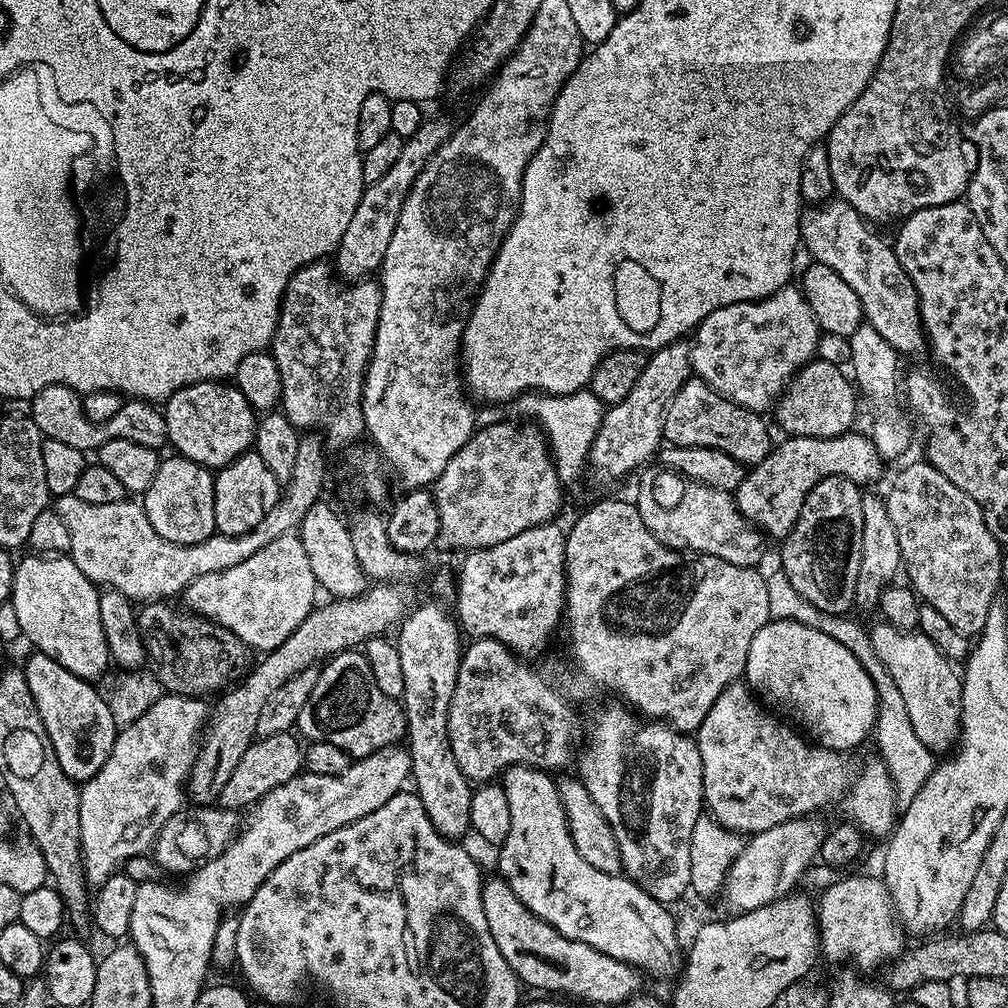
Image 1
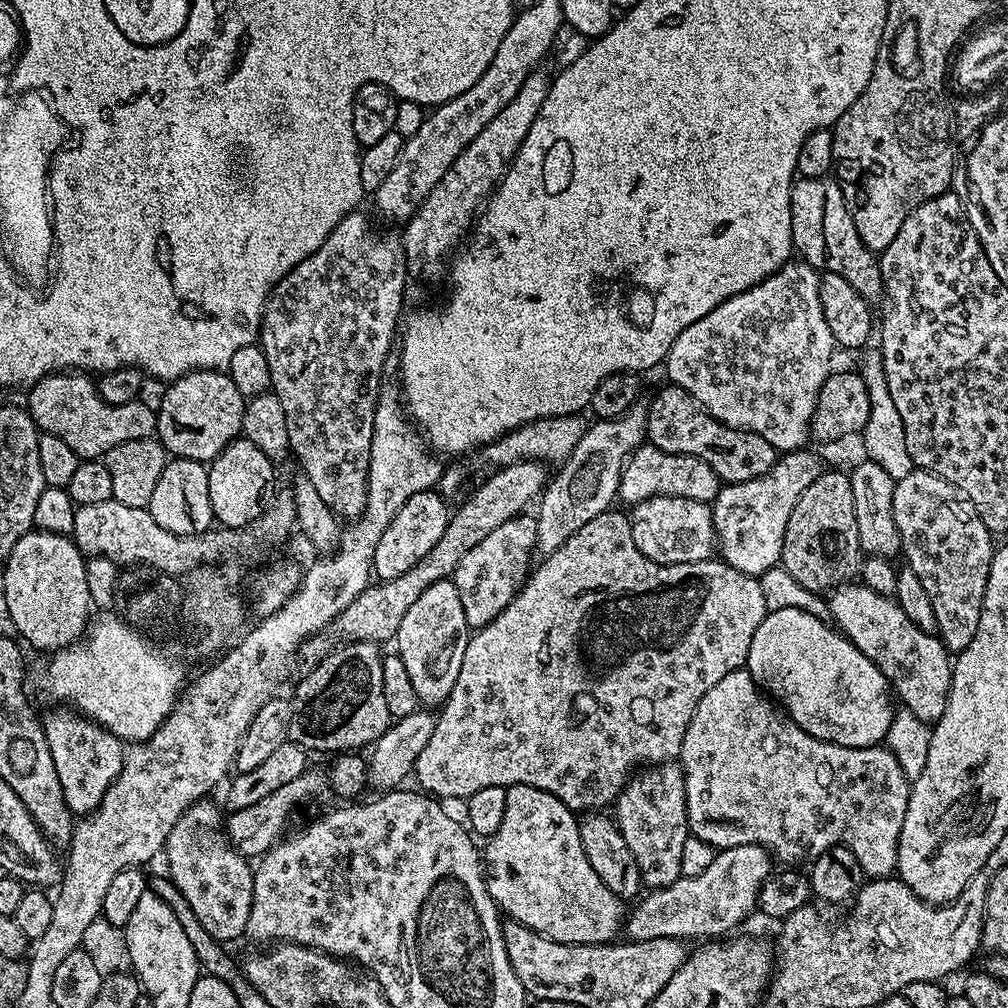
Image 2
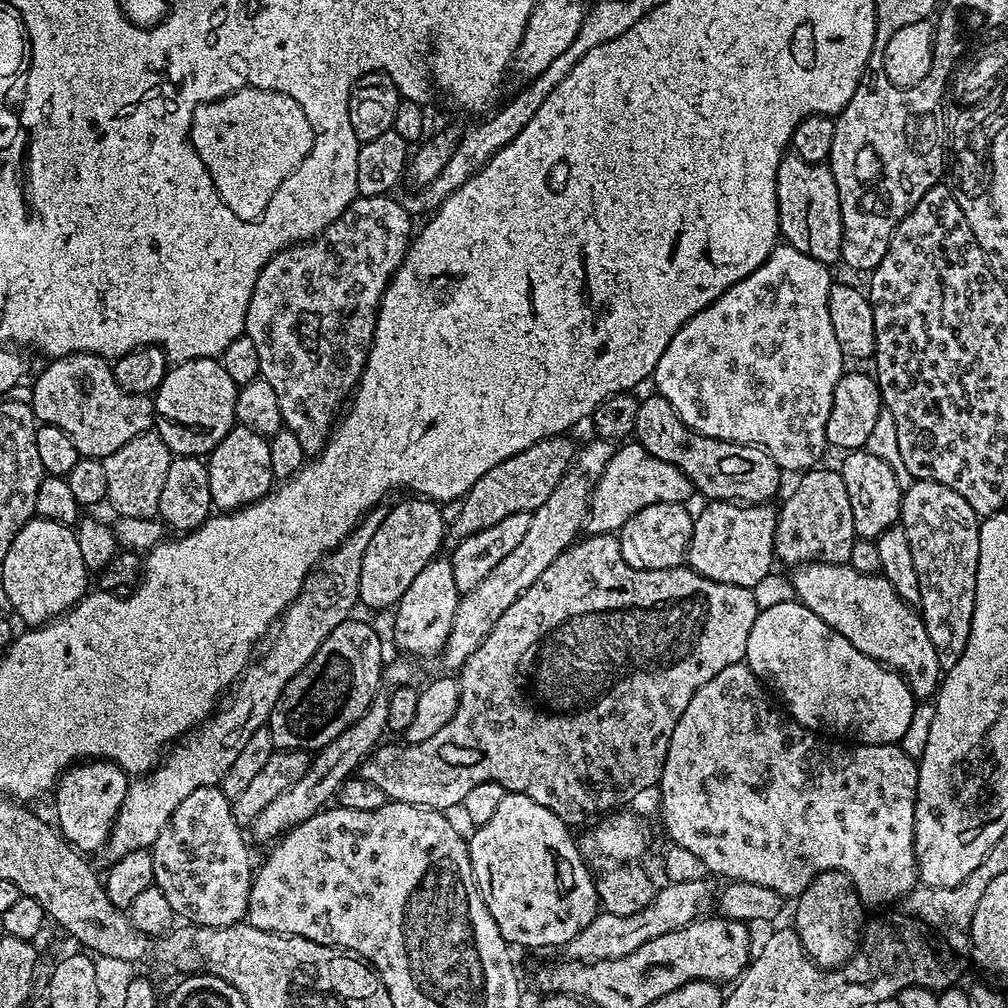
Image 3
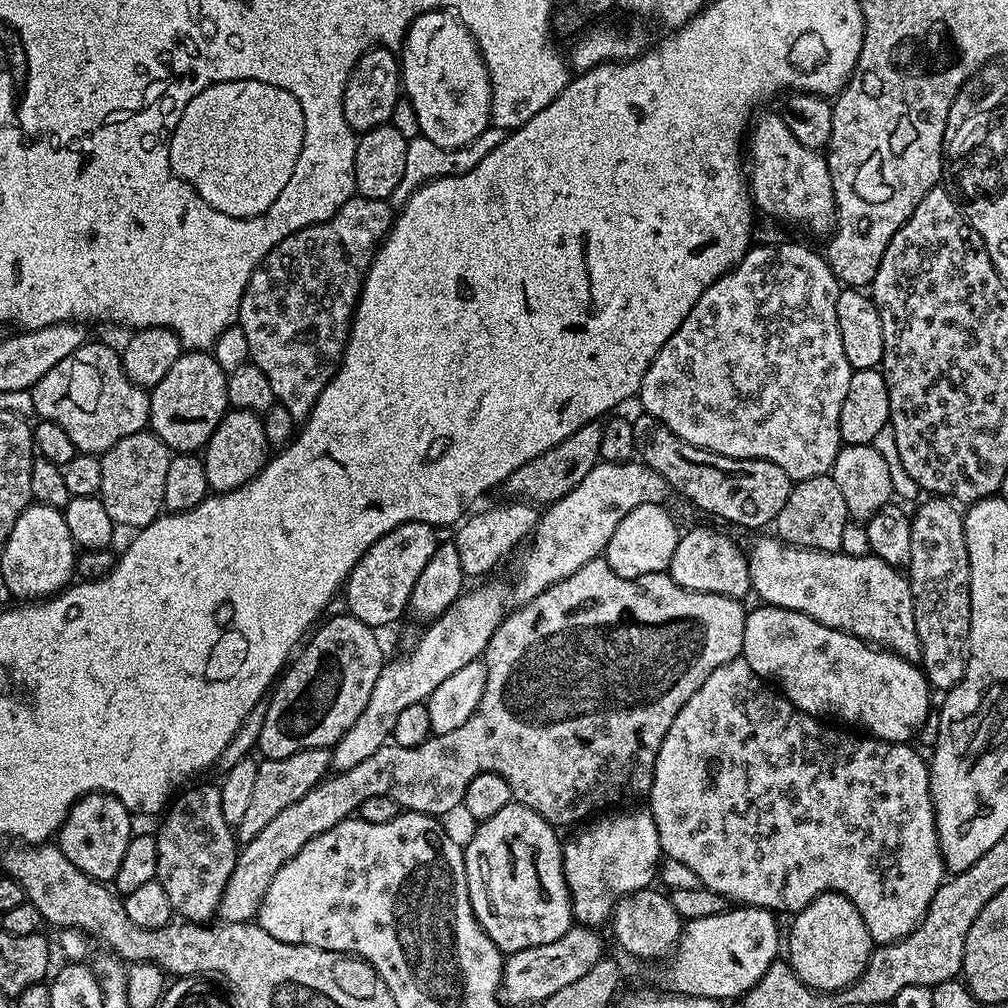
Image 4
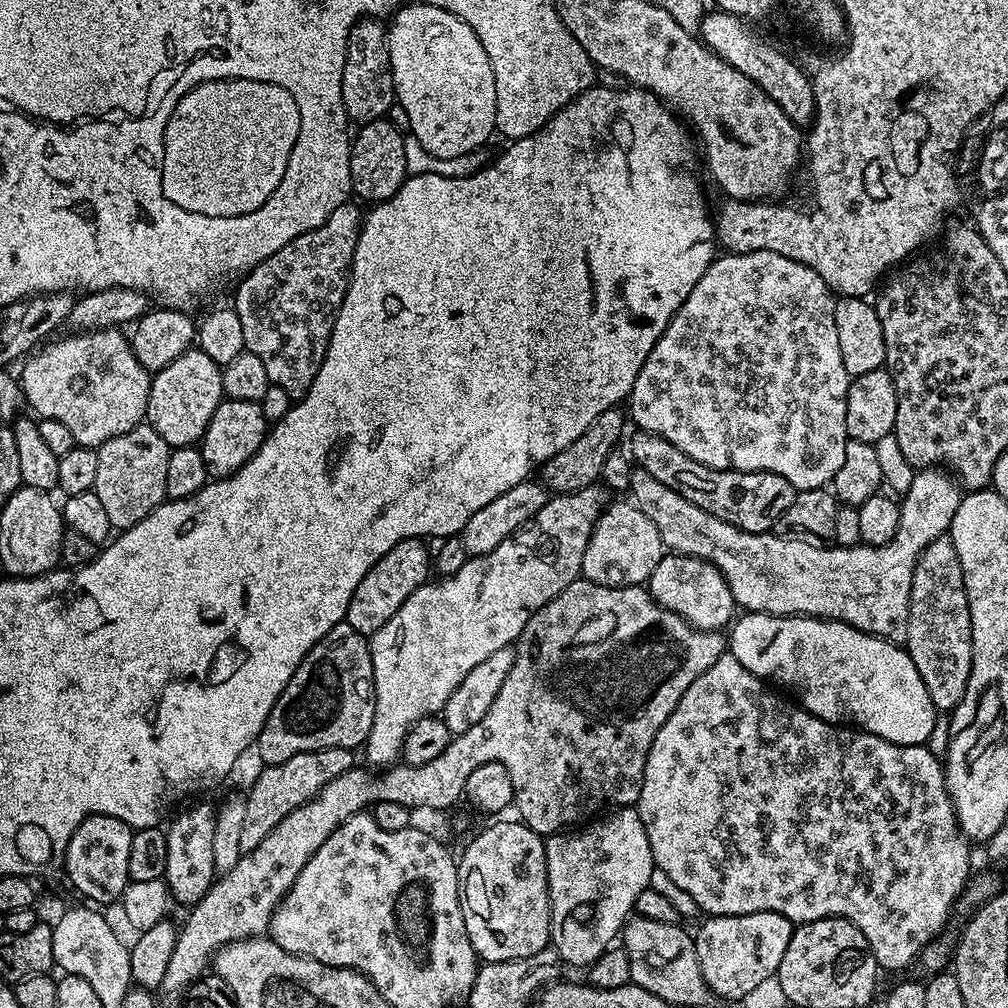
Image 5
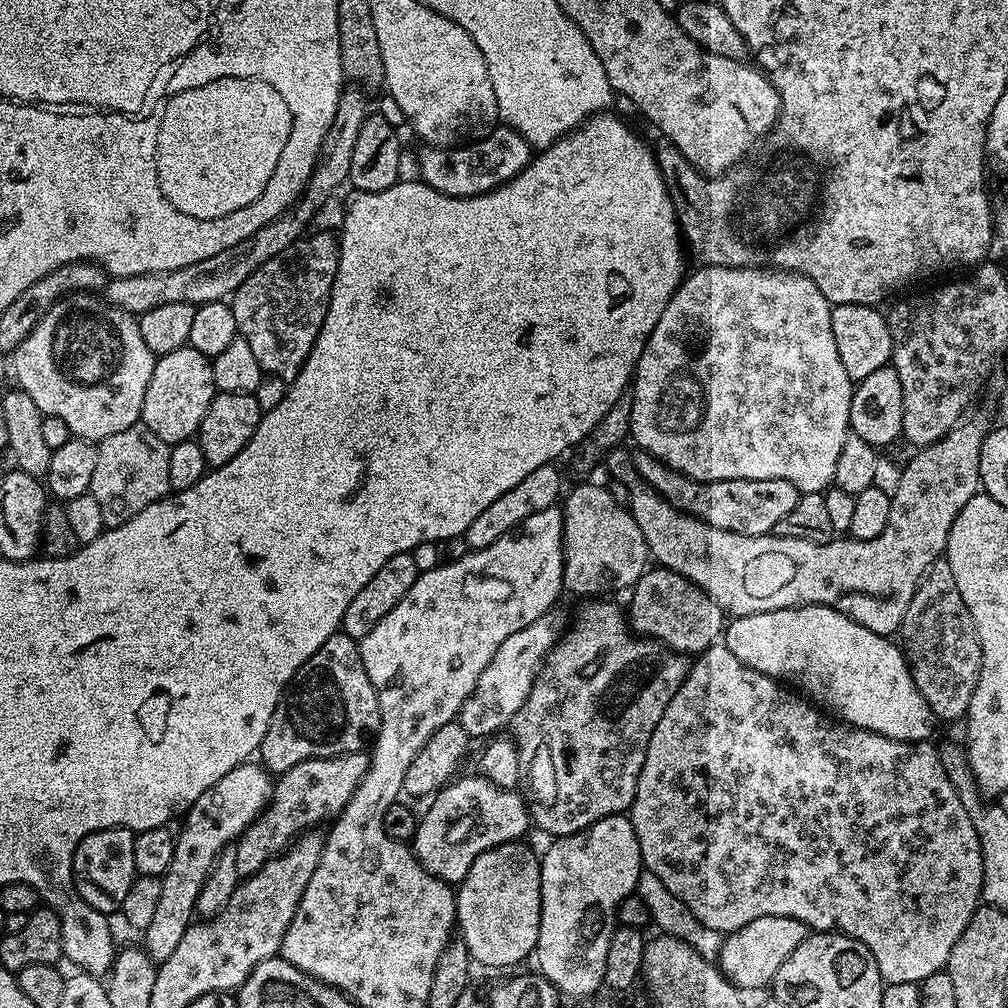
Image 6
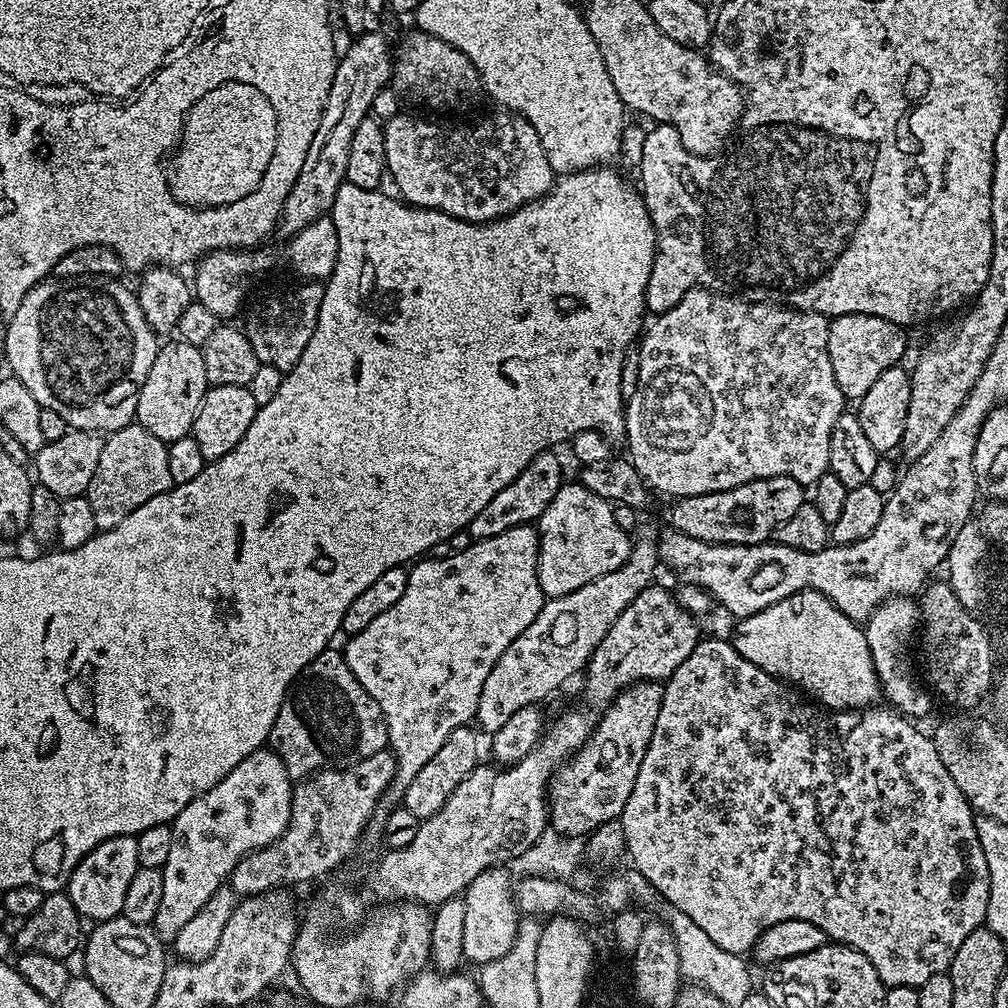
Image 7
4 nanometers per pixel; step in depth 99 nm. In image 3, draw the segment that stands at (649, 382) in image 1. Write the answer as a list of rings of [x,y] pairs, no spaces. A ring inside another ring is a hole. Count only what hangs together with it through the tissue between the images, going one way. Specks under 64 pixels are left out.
[[[592,438],[585,448],[583,445],[562,482],[558,482],[554,494],[550,494],[550,498],[546,498],[546,502],[531,513],[530,527],[526,529],[522,542],[518,542],[518,546],[514,546],[514,550],[510,550],[510,554],[506,554],[506,558],[502,558],[502,562],[498,562],[498,566],[494,566],[494,570],[474,590],[461,595],[453,628],[442,651],[446,667],[453,670],[463,668],[470,654],[482,646],[486,634],[494,630],[498,618],[514,606],[516,599],[533,584],[538,574],[542,574],[542,570],[546,570],[546,566],[550,566],[550,562],[554,562],[554,558],[558,558],[558,554],[576,543],[588,519],[592,490],[602,478],[613,451],[611,440]]]

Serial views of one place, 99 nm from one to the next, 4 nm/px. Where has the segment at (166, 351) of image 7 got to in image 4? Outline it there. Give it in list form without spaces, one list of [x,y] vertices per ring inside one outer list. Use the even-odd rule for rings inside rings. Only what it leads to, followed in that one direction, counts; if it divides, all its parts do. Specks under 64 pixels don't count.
[[[188,350],[180,355],[174,366],[170,367],[170,372],[151,389],[148,418],[151,431],[160,437],[169,450],[176,454],[196,454],[207,444],[229,408],[228,373],[222,370],[222,366],[218,366],[218,362],[207,351]]]

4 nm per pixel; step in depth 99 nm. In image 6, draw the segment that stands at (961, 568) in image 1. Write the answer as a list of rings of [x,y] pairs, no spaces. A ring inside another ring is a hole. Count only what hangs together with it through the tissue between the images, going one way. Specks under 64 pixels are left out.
[[[946,558],[935,560],[916,585],[914,598],[900,623],[898,640],[933,717],[937,721],[967,717],[974,686],[978,686],[982,650],[972,615],[966,610],[966,602],[962,602],[962,594],[958,594],[958,582],[954,582],[954,570],[950,570]]]

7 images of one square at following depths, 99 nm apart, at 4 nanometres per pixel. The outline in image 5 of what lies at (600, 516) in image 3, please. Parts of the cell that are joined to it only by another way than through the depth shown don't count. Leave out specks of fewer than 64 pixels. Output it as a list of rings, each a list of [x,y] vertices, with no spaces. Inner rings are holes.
[[[599,487],[583,488],[577,492],[553,495],[538,510],[534,520],[528,521],[515,536],[506,538],[485,556],[468,556],[457,573],[447,578],[436,578],[426,582],[398,606],[398,614],[382,626],[370,638],[374,686],[376,687],[376,709],[370,734],[362,745],[362,752],[368,755],[372,764],[388,766],[403,753],[404,736],[418,722],[427,716],[443,713],[446,702],[454,690],[490,654],[515,645],[520,639],[526,622],[546,602],[550,602],[570,582],[581,575],[580,567],[586,546],[592,537],[592,527],[600,519],[606,507],[606,499]]]

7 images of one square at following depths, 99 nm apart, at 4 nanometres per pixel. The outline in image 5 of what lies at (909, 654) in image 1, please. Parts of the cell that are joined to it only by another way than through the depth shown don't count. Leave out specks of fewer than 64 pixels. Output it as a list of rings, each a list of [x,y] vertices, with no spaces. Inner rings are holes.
[[[936,466],[917,471],[910,488],[902,493],[899,501],[898,534],[894,534],[894,538],[882,546],[872,548],[859,543],[855,548],[842,548],[821,546],[811,540],[798,540],[768,532],[743,532],[740,528],[730,526],[730,522],[722,522],[722,518],[714,518],[714,514],[706,514],[702,506],[686,502],[678,490],[662,486],[654,474],[646,474],[646,470],[638,467],[633,467],[630,489],[631,503],[640,508],[642,514],[654,522],[654,526],[658,526],[658,534],[665,549],[678,556],[709,560],[726,578],[728,588],[741,609],[769,612],[771,616],[814,616],[821,620],[840,620],[851,628],[893,642],[903,642],[906,638],[910,590],[920,552],[951,529],[961,495],[959,483],[947,471]]]

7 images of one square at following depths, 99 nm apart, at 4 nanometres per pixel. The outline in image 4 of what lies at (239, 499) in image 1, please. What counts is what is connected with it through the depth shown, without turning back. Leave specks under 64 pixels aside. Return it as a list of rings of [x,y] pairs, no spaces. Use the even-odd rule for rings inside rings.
[[[247,408],[225,412],[222,422],[218,422],[214,434],[202,449],[202,459],[206,482],[213,493],[229,492],[254,480],[270,459],[263,419]]]

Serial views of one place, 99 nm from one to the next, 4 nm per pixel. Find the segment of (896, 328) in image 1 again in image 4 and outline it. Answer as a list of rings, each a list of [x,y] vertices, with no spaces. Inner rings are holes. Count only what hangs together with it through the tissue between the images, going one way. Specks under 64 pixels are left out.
[[[768,112],[765,116],[757,115],[750,128],[750,144],[752,140],[752,165],[747,165],[746,179],[752,193],[752,203],[768,216],[776,220],[785,220],[788,224],[801,224],[809,228],[814,235],[831,233],[836,215],[836,191],[830,178],[828,157],[823,151],[807,148],[790,134],[790,126],[786,126],[783,115]]]

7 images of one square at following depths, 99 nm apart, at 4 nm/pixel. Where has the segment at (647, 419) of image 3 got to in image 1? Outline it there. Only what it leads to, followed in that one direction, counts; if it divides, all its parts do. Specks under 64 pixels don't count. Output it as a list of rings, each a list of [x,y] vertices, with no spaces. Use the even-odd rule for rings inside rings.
[[[689,378],[664,409],[664,440],[677,448],[706,446],[710,450],[722,450],[722,454],[730,454],[730,458],[740,464],[755,466],[762,463],[774,447],[774,439],[768,433],[764,419],[761,413],[751,412],[733,400],[727,400],[705,380]]]

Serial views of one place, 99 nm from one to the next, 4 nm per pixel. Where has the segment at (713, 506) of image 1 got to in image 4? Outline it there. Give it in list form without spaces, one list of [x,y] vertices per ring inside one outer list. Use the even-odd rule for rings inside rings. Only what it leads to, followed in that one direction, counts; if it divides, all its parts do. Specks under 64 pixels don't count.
[[[664,504],[638,506],[638,510],[630,510],[630,514],[626,514],[622,522],[618,522],[614,538],[610,538],[608,547],[602,553],[614,574],[633,580],[646,574],[668,571],[682,535],[682,528],[676,525],[666,509]]]

